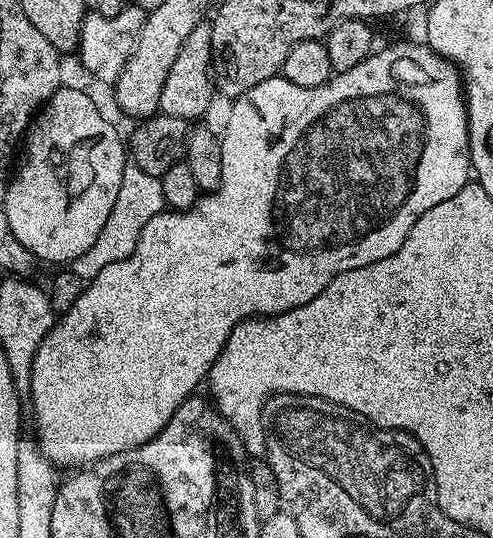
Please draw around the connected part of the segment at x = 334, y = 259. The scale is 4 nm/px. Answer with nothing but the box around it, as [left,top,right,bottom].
[29,41,473,467]

